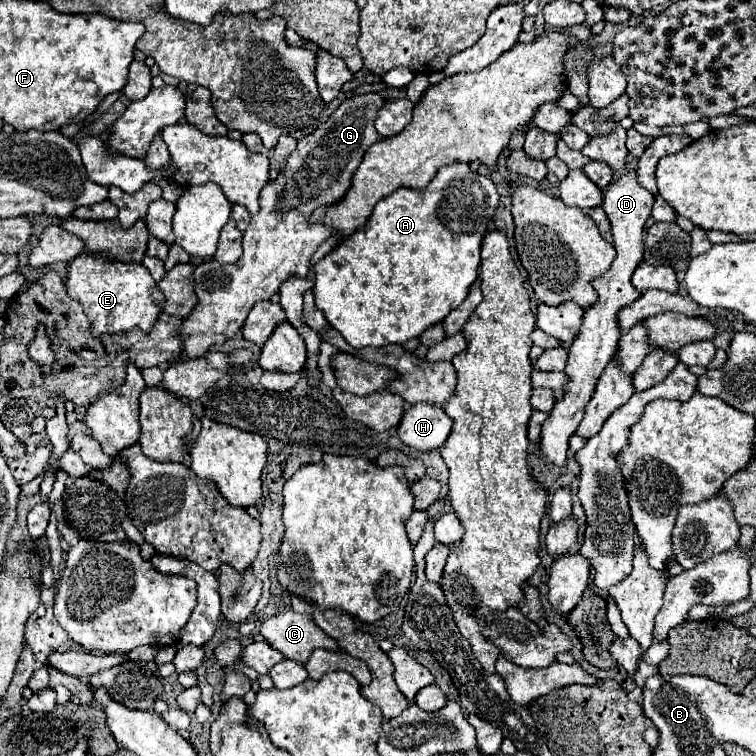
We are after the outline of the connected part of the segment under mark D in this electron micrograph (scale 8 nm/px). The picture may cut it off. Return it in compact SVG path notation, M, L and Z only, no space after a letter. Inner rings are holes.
M628 170L620 180L616 180L614 184L610 184L604 190L602 208L612 226L612 238L614 238L612 246L616 248L616 258L614 258L610 270L592 282L594 290L598 292L598 300L596 300L596 304L586 308L580 332L578 332L576 340L572 342L572 346L568 348L568 364L564 368L568 382L564 384L562 396L554 402L554 406L542 426L540 454L544 456L546 462L550 462L554 466L566 466L568 440L576 432L576 428L584 416L584 406L590 402L602 370L614 358L614 344L618 344L618 336L620 336L618 312L622 308L630 306L640 296L640 292L632 286L632 274L638 268L638 264L642 262L644 224L650 216L652 204L654 204L654 196L648 190L644 190L642 186L638 186L634 170Z

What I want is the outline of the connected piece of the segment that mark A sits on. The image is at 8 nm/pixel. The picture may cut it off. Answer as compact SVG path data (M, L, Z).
M450 164L440 168L424 192L398 188L374 206L364 228L348 236L314 266L316 278L312 292L316 296L316 308L356 350L366 346L382 348L388 344L404 344L418 338L424 330L442 322L450 310L466 300L470 286L478 278L480 242L492 228L492 216L498 202L500 196L492 180L472 172L468 164Z

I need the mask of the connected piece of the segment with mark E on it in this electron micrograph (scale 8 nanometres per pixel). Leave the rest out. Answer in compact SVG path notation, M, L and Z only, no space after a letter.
M84 252L70 262L66 286L70 296L82 304L90 320L90 334L94 336L126 332L134 326L150 332L164 308L164 296L142 264L106 262L104 256L92 252Z

